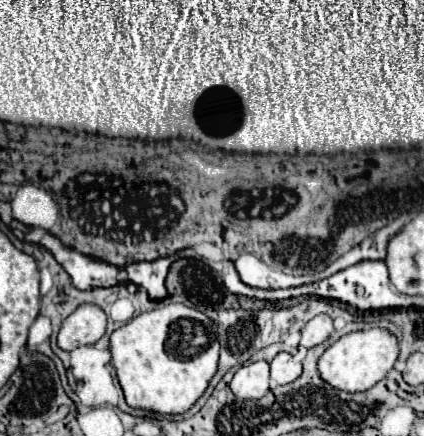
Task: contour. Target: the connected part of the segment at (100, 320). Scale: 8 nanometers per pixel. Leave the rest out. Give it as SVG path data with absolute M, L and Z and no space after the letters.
M81 304L63 320L57 344L67 352L81 344L95 344L105 334L105 326L107 316L97 304Z

